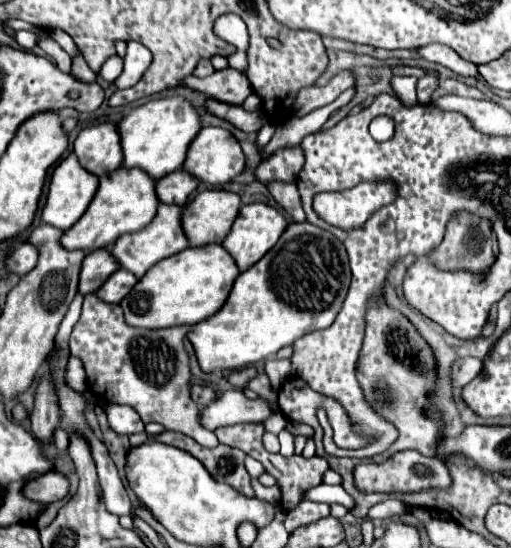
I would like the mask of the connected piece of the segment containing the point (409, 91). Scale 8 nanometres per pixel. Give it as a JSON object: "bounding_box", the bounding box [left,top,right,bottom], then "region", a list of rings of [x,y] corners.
{"bounding_box":[391,76,419,106],"region":[[[393,76],[391,78],[391,88],[403,106],[419,104],[417,94],[415,94],[415,84],[417,84],[417,78],[413,76]]]}

